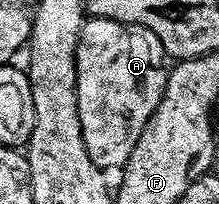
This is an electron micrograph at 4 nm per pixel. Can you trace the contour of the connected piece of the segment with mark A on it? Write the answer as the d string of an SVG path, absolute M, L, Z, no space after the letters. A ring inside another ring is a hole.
M90 19L82 26L76 71L80 127L84 131L88 155L100 170L121 170L128 159L132 159L132 151L136 151L136 143L140 143L140 135L144 135L148 123L162 102L168 76L168 58L164 43L160 43L160 39L156 39L156 35L152 35L152 31L147 29L121 25L118 21Z

